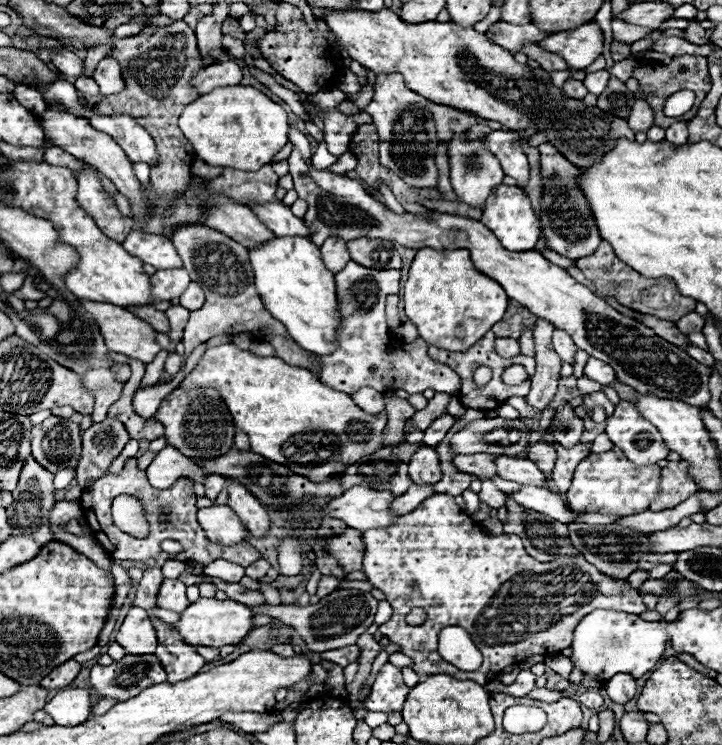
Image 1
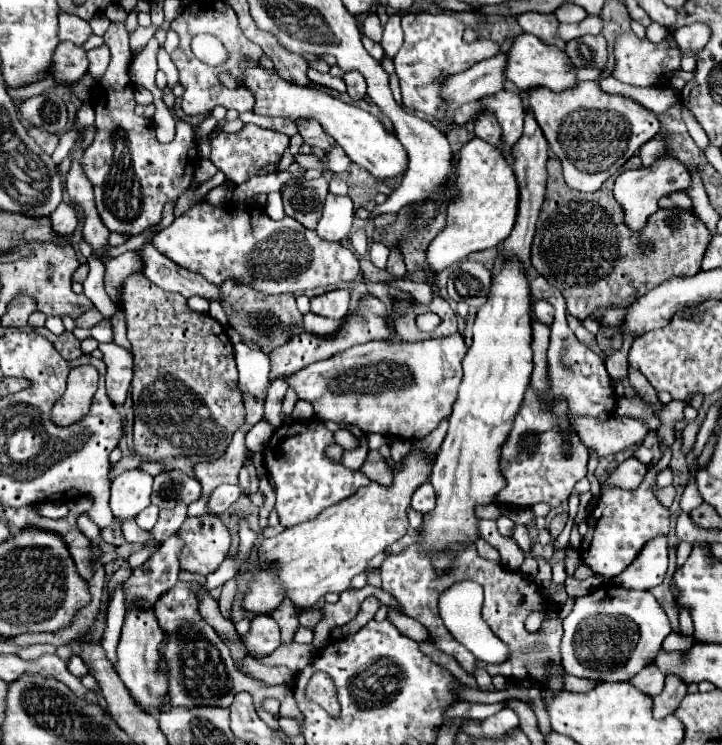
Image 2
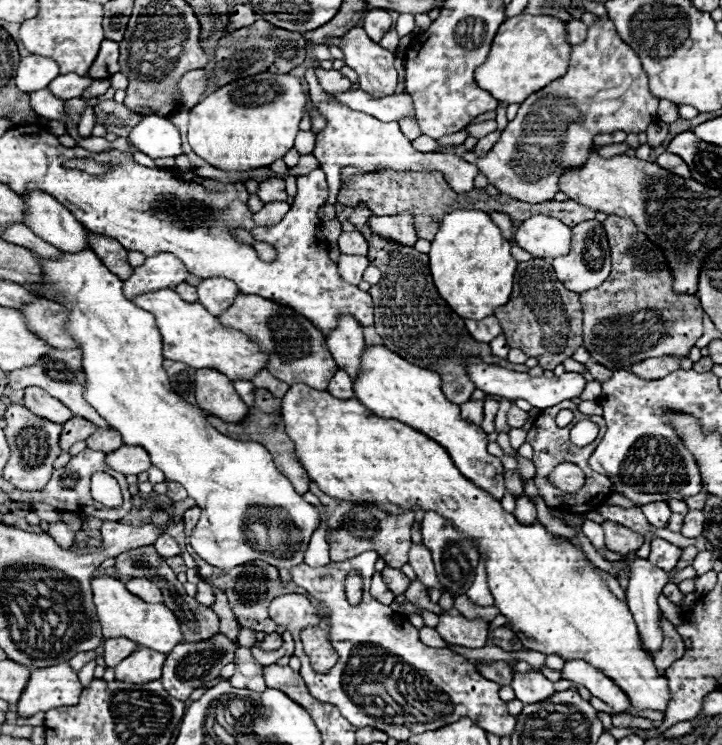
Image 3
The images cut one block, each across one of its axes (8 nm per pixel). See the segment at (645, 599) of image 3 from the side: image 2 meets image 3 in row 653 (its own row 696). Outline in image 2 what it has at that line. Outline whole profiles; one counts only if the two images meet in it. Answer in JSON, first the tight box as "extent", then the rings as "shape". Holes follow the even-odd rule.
{"extent":[630,664,664,698],"shape":[[[648,664],[644,670],[640,670],[640,672],[630,680],[630,684],[632,684],[634,688],[638,688],[640,692],[648,694],[650,698],[654,698],[654,696],[658,696],[658,694],[662,692],[662,688],[664,688],[664,674],[660,674],[654,664]]]}

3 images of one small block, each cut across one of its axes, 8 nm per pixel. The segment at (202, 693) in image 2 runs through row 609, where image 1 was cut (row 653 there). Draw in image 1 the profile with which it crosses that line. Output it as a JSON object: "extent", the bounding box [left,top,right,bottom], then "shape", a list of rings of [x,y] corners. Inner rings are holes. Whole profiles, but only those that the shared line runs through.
{"extent":[152,618,206,682],"shape":[[[152,618],[154,628],[158,632],[158,648],[156,656],[162,662],[162,666],[168,672],[168,682],[178,682],[186,680],[206,664],[206,660],[196,652],[194,646],[182,642],[180,634],[166,622]]]}

